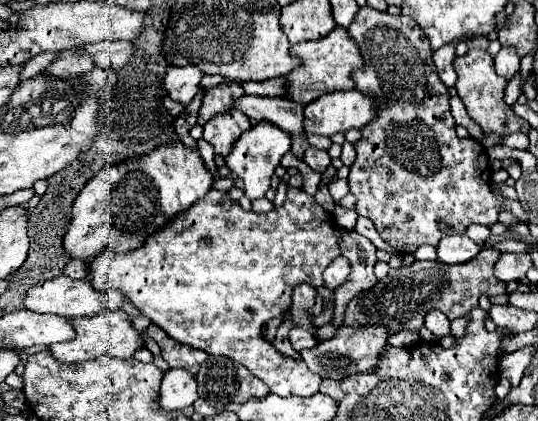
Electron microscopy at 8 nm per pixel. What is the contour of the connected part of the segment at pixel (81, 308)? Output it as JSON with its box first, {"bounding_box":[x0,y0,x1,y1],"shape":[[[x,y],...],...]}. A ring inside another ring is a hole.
{"bounding_box":[24,275,126,317],"shape":[[[60,275],[50,281],[36,283],[34,287],[28,289],[24,297],[24,307],[36,313],[50,313],[50,315],[60,315],[60,317],[84,317],[84,315],[94,315],[100,309],[120,309],[120,305],[126,303],[126,297],[120,295],[120,291],[110,291],[110,293],[100,293],[92,289],[88,281],[76,281],[66,275]]]}

